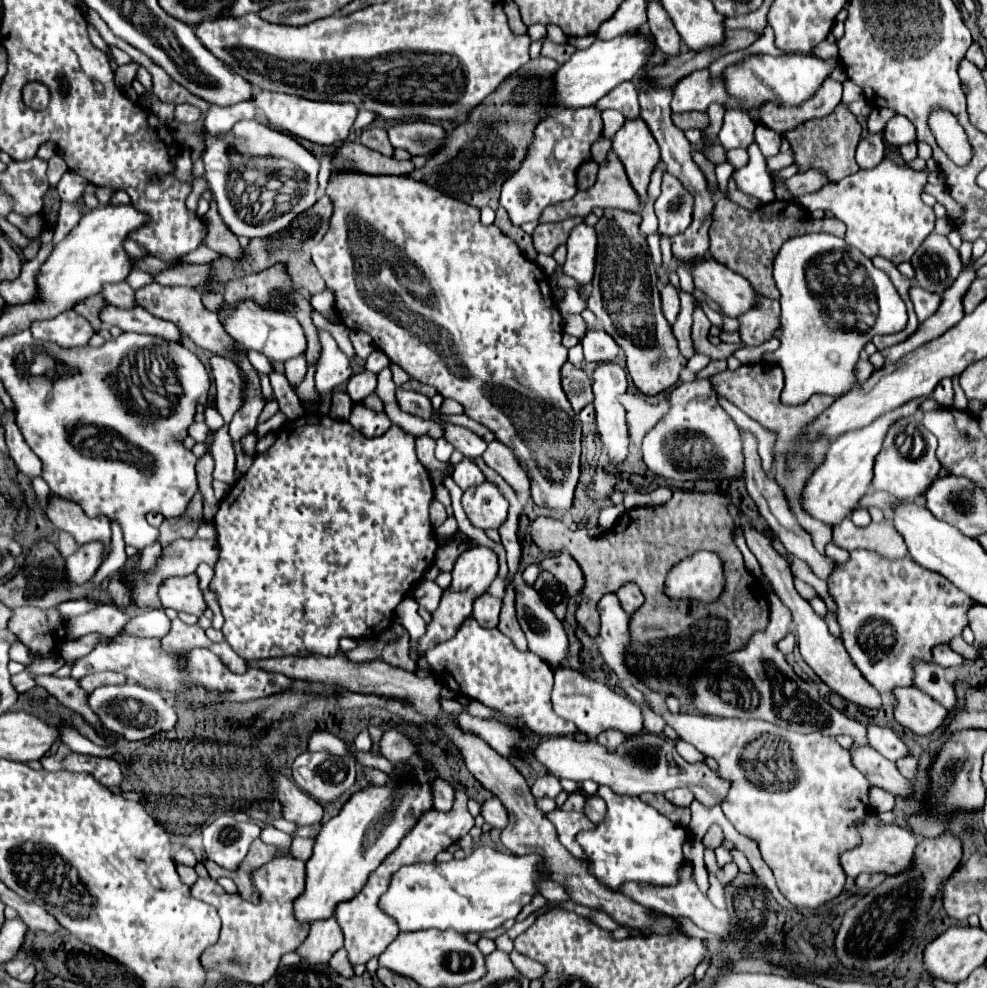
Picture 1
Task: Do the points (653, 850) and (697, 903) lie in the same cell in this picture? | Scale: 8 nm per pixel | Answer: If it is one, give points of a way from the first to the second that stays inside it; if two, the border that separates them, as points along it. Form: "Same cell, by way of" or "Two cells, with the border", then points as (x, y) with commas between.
Two cells, with the border (625, 887), (626, 885), (637, 885), (639, 888), (659, 889), (660, 887), (676, 886), (680, 882), (680, 871), (686, 860)

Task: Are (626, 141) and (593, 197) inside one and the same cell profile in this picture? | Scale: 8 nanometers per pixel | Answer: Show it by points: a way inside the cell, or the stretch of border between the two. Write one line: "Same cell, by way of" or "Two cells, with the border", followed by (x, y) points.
Two cells, with the border (610, 149), (613, 150), (613, 154), (620, 158), (625, 174), (628, 176), (628, 181), (635, 191), (637, 198), (640, 199), (641, 206)

